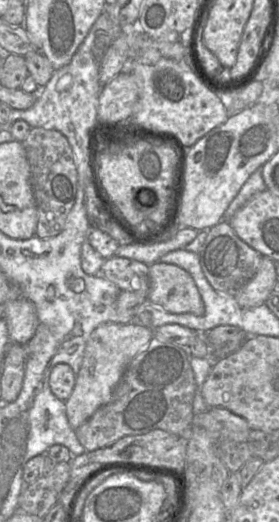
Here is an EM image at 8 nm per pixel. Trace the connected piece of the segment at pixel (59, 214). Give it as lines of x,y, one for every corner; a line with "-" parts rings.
40,127
31,128
21,143
30,165
30,183
38,211
36,235
42,239
57,236
65,226
78,188
78,173
71,146
59,131

